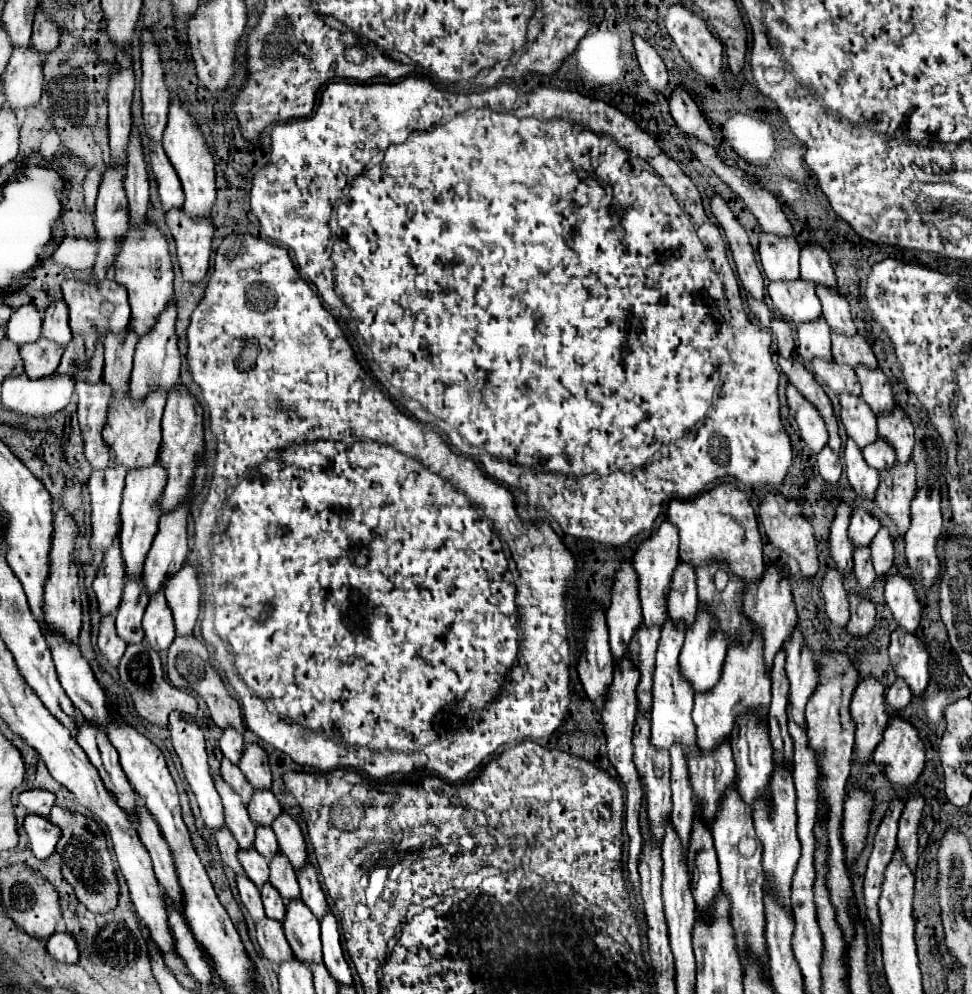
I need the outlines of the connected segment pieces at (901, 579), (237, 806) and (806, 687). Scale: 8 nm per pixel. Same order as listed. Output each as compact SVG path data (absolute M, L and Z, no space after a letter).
M890 574L886 578L884 598L886 598L896 622L902 628L906 628L908 632L916 632L920 614L922 614L922 602L918 598L914 582L902 574Z
M220 774L214 776L214 786L222 798L222 804L224 804L224 818L226 818L226 826L232 830L234 838L238 840L238 846L240 848L250 848L254 846L254 832L256 832L256 826L252 824L248 812L246 812L246 806L244 802L240 800L240 796L222 780Z
M794 626L794 632L788 640L788 646L784 648L788 658L786 658L786 676L790 680L790 704L792 704L792 716L798 724L806 724L804 720L804 708L808 702L808 696L814 692L816 684L818 684L818 674L816 674L816 664L814 664L814 656L812 656L812 648L804 642L804 634L798 626Z

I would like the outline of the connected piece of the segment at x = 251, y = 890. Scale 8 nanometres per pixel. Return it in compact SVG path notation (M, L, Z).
M242 874L240 878L236 878L238 882L238 892L240 892L240 900L242 904L248 908L252 920L258 920L264 914L264 906L262 906L262 900L260 900L260 890L256 884L252 884L252 880L248 880L246 874Z

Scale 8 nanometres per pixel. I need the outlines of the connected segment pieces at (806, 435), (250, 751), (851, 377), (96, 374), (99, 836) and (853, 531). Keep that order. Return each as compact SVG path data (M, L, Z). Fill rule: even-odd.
M788 384L786 398L800 426L800 436L812 448L812 452L818 454L822 446L828 442L828 430L820 412L816 410L816 406L812 406L812 402L808 404L808 400L804 400L804 396L794 388L794 384Z
M246 744L244 756L240 758L238 766L256 790L270 790L272 774L270 774L268 754L258 744Z
M812 360L812 372L816 374L816 380L822 380L824 386L832 388L836 394L840 392L852 392L860 394L860 384L856 378L856 372L848 364L838 364L836 360Z
M73 336L70 344L64 350L62 362L58 366L58 372L70 372L74 374L76 382L84 380L84 382L96 382L102 378L102 370L104 370L104 348L103 344L98 341L96 350L92 354L92 358L86 354L84 348L84 340L82 336Z
M54 806L50 812L52 824L56 824L62 830L62 838L56 846L56 852L62 856L62 874L68 880L68 884L74 888L78 900L94 914L108 914L118 906L118 894L120 884L114 872L114 864L108 852L106 836L100 828L100 824L92 818L86 818L78 812L64 810L60 806Z
M856 508L850 522L850 540L852 546L870 546L874 534L880 530L880 520L864 508Z

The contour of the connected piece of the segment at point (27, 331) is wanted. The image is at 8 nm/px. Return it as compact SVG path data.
M24 304L12 314L10 322L6 324L6 336L10 336L12 342L22 346L36 340L40 336L40 328L42 328L40 312L36 310L34 304Z

